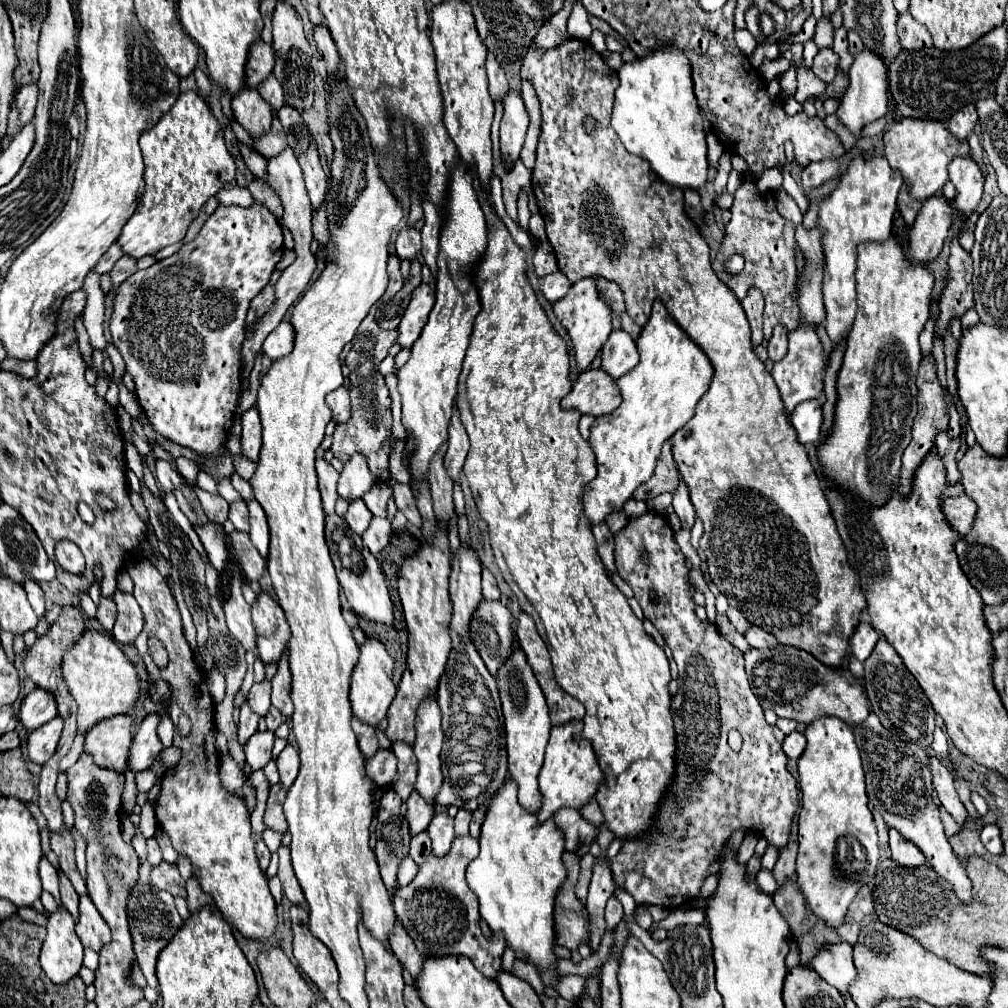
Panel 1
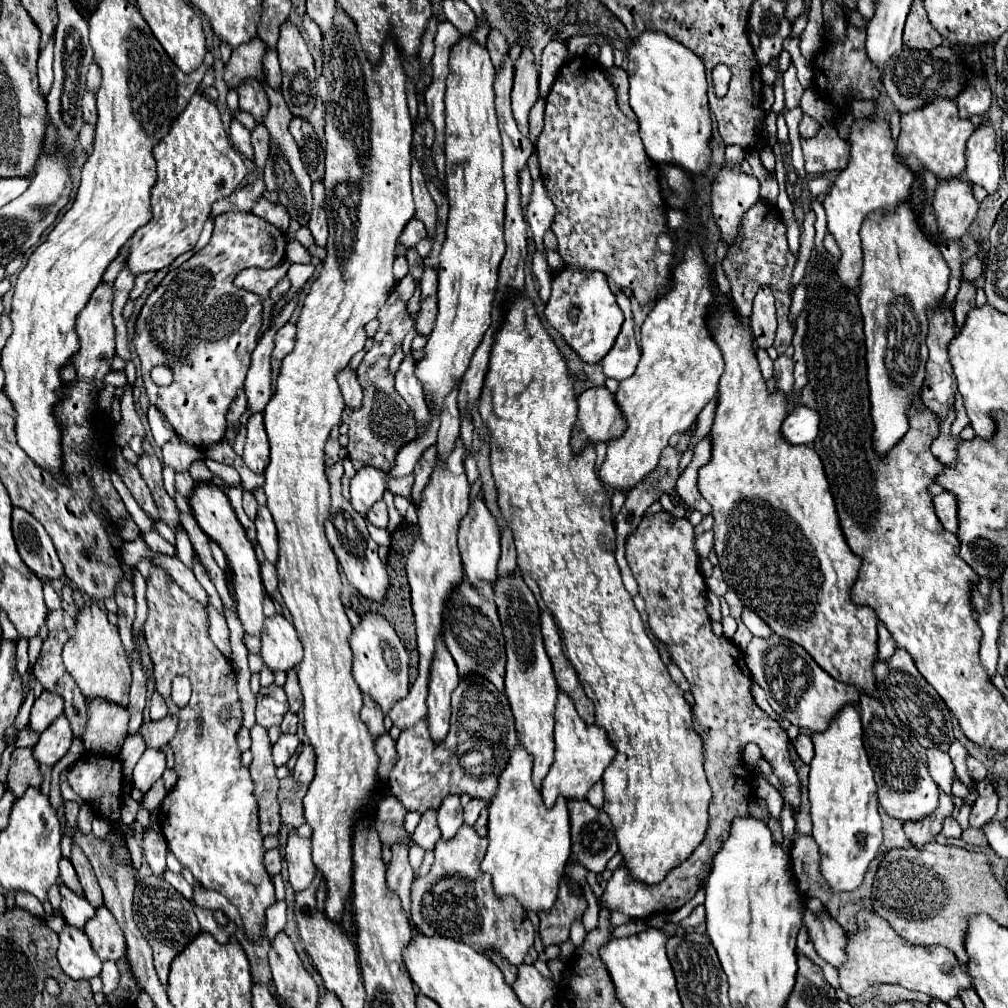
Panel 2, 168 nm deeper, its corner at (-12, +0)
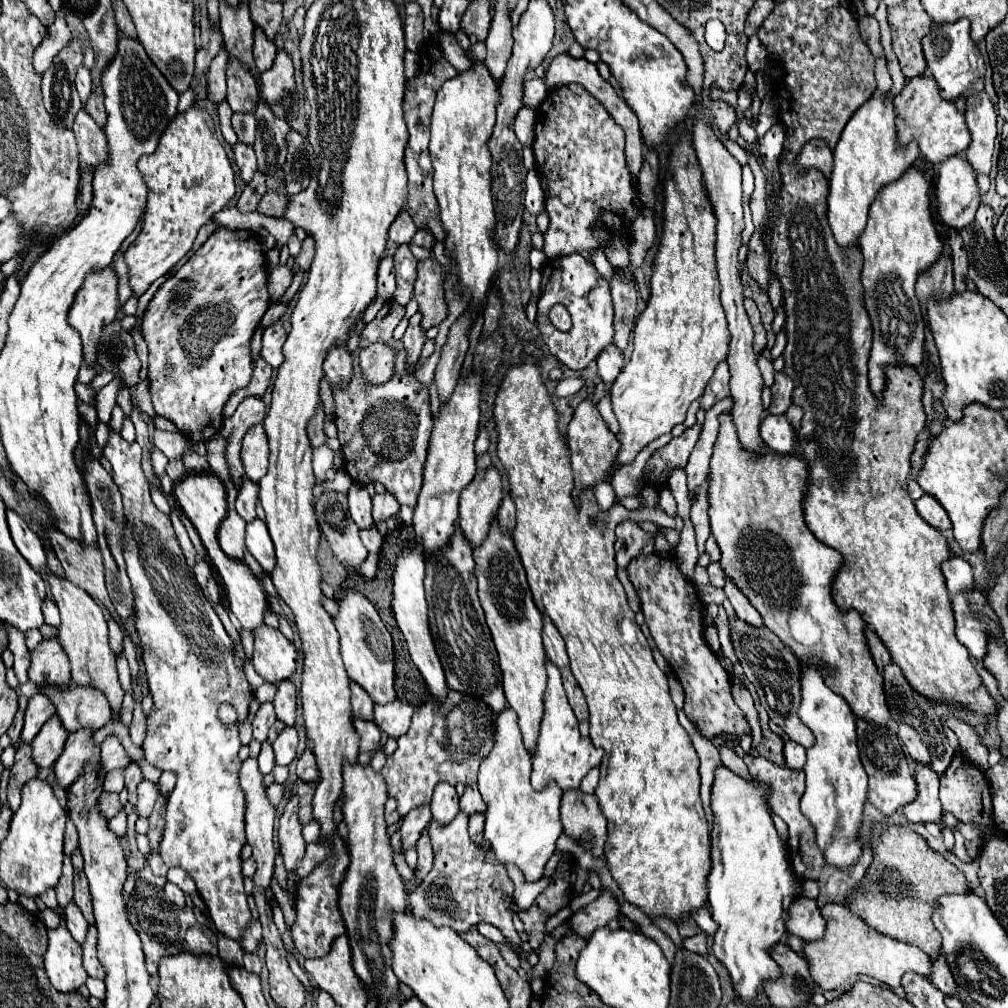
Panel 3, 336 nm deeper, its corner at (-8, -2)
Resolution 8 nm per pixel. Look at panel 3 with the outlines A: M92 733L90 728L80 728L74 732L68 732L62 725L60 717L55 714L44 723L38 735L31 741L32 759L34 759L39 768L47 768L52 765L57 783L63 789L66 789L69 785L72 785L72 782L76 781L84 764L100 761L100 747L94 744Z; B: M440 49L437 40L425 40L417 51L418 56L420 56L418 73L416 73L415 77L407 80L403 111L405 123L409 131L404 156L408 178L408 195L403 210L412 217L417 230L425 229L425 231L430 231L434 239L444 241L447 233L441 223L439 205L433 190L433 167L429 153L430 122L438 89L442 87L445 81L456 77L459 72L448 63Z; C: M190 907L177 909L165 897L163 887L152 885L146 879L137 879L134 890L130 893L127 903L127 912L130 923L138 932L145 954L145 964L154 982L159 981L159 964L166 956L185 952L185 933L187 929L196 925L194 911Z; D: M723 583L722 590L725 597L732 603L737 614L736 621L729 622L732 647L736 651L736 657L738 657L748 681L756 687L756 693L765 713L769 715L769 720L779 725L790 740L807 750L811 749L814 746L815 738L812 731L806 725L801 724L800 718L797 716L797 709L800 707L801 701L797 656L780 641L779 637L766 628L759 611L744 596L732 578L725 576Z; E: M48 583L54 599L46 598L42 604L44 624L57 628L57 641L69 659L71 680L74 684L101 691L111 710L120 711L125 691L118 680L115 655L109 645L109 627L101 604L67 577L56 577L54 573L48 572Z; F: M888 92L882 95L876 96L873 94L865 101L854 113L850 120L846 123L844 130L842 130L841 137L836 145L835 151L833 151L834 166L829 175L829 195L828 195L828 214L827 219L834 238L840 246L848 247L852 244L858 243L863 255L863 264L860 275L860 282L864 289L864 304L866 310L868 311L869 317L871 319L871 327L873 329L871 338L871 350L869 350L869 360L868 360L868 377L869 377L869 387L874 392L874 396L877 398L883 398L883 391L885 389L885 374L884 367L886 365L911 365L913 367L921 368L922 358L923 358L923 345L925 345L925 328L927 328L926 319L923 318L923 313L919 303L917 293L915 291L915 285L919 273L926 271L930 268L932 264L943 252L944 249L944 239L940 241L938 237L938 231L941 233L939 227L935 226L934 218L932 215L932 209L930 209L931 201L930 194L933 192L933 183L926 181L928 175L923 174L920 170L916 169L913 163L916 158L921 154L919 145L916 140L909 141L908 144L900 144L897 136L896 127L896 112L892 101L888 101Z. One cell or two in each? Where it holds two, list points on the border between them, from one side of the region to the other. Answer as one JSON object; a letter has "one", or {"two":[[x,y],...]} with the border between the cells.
{"A":{"two":[[69,732],[63,749],[53,762],[53,766]]},"B":"one","C":"one","D":{"two":[[737,618],[739,617],[749,624],[756,626],[763,624]]},"E":{"two":[[53,599],[60,617],[59,625],[56,627]]},"F":{"two":[[912,163],[875,195],[869,204],[866,224],[859,234],[858,242]]}}

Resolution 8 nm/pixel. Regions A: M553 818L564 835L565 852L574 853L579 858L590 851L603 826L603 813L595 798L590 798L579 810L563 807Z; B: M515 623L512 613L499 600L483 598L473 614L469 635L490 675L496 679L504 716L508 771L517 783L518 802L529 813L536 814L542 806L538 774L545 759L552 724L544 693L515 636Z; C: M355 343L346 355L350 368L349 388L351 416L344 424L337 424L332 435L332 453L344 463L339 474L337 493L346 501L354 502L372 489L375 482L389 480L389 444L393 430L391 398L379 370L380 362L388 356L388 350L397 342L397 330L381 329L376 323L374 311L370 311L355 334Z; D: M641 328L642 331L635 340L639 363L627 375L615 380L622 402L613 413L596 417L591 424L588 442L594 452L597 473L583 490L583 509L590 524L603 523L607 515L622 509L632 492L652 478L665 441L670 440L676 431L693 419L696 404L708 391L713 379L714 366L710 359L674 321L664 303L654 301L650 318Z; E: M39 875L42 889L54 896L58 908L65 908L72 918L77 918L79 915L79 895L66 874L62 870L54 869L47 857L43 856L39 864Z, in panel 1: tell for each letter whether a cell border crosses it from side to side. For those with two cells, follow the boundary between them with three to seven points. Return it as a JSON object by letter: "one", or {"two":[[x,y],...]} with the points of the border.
{"A":{"two":[[579,809],[579,812],[584,817],[600,828]]},"B":{"two":[[515,636],[512,640],[510,654],[495,675]]},"C":{"two":[[344,464],[355,453],[359,453],[365,459],[375,481]]},"D":"one","E":{"two":[[57,871],[58,891],[63,907]]}}

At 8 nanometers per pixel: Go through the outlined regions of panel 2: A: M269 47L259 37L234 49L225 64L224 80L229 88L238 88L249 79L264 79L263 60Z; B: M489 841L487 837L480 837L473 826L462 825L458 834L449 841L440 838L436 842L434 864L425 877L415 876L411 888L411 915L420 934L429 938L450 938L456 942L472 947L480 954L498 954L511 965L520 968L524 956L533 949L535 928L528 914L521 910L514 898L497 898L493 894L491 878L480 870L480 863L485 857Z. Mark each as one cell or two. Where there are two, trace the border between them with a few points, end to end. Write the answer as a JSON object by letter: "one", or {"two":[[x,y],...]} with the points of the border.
{"A":"one","B":"one"}

